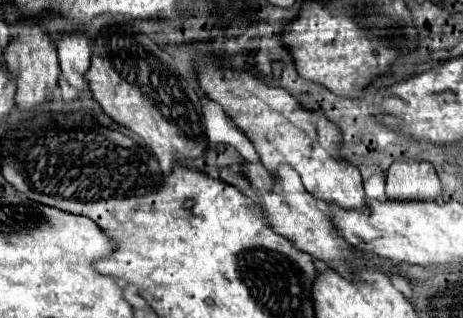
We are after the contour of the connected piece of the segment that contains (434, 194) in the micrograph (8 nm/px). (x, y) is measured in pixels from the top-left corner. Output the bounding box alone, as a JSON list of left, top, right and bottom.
[387,159,441,201]

